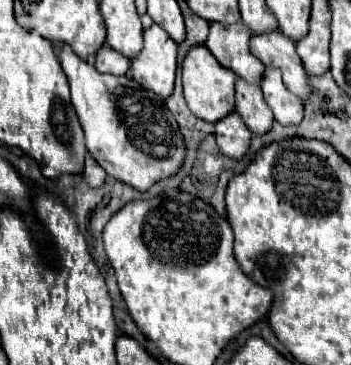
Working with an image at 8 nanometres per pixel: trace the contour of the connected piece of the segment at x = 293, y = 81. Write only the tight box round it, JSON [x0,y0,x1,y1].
[252,31,312,101]

